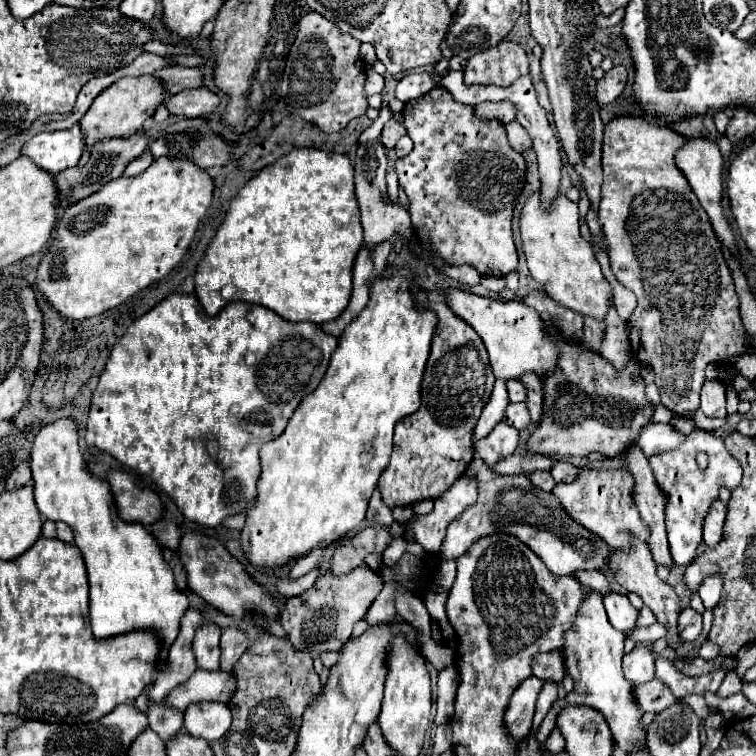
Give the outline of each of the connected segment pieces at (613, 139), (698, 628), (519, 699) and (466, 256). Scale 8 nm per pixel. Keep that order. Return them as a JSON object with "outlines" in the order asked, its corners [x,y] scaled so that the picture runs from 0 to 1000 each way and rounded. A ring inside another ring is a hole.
{"outlines":[[[[815,156],[810,161],[802,164],[799,169],[799,196],[796,196],[796,220],[799,220],[799,241],[796,241],[796,262],[794,262],[794,272],[791,272],[791,294],[794,294],[794,304],[796,304],[796,312],[799,312],[799,331],[804,333],[804,341],[807,341],[807,354],[810,354],[810,362],[815,365],[815,370],[825,378],[825,381],[833,381],[841,394],[844,394],[844,405],[839,410],[839,415],[833,418],[833,426],[828,429],[831,434],[831,447],[833,452],[839,455],[839,447],[844,444],[844,460],[836,458],[836,466],[841,468],[841,476],[847,481],[857,481],[865,487],[865,495],[868,495],[868,511],[873,513],[873,526],[876,526],[876,534],[884,537],[892,548],[899,548],[899,550],[910,550],[913,545],[918,545],[923,537],[926,537],[926,513],[931,508],[931,489],[937,481],[955,481],[955,484],[966,484],[968,474],[974,471],[981,471],[987,468],[987,434],[979,423],[979,399],[976,399],[976,389],[974,389],[974,381],[971,381],[971,370],[968,370],[968,360],[958,344],[958,336],[955,336],[955,325],[942,304],[942,296],[937,291],[937,283],[931,280],[931,275],[926,272],[921,257],[915,254],[913,243],[907,241],[907,233],[899,230],[897,220],[894,220],[894,201],[907,190],[907,183],[897,175],[892,175],[889,169],[881,169],[881,167],[870,167],[870,164],[862,164],[852,156]]],[[[905,804],[897,817],[897,836],[905,849],[918,849],[929,839],[929,812],[915,804]]],[[[704,894],[696,902],[690,902],[690,907],[685,907],[685,913],[677,918],[677,926],[667,944],[667,966],[675,976],[680,976],[680,981],[688,981],[701,971],[706,931],[717,907],[720,902]]],[[[585,114],[537,135],[532,151],[548,196],[540,206],[524,212],[524,230],[542,265],[540,280],[545,286],[550,312],[561,323],[574,325],[571,331],[598,352],[622,349],[638,365],[653,368],[683,360],[685,336],[677,315],[677,278],[696,243],[696,212],[672,190],[669,164],[661,159],[635,159],[627,151],[627,140],[603,135]]]]}

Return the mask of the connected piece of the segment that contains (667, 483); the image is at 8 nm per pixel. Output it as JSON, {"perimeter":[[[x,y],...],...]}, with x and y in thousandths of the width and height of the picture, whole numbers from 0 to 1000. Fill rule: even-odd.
{"perimeter":[[[907,579],[897,595],[868,601],[857,606],[868,640],[873,651],[881,656],[881,701],[884,701],[884,717],[886,730],[894,746],[910,749],[921,738],[921,725],[929,717],[929,701],[937,675],[942,672],[942,664],[950,661],[952,646],[971,648],[976,638],[981,635],[981,616],[966,603],[958,585],[952,579]],[[931,598],[937,601],[937,619],[926,619],[921,611],[921,601]]]}

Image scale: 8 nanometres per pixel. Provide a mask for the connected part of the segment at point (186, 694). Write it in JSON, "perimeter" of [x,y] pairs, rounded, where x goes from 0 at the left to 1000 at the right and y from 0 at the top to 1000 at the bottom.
{"perimeter":[[[259,886],[259,892],[241,907],[235,907],[225,921],[222,931],[246,939],[249,931],[254,929],[267,929],[267,926],[283,926],[283,929],[302,929],[307,918],[312,915],[312,897],[299,889],[275,889],[275,886]]]}

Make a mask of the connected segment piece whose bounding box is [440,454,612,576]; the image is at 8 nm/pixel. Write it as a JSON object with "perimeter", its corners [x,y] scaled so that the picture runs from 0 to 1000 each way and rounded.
{"perimeter":[[[627,601],[622,619],[630,624],[632,632],[632,661],[627,669],[622,669],[622,675],[611,677],[593,696],[587,722],[582,725],[590,738],[608,738],[622,717],[627,717],[627,712],[638,712],[643,706],[664,701],[696,717],[701,728],[706,728],[706,733],[717,738],[717,743],[733,762],[759,762],[767,754],[802,751],[810,735],[807,722],[796,712],[767,696],[749,675],[743,675],[746,669],[730,651],[709,646],[693,627],[653,627],[632,601]]]}

